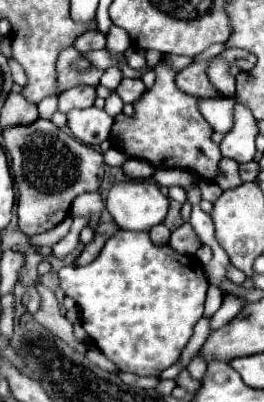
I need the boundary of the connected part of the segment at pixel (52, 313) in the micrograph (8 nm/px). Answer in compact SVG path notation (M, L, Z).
M37 284L37 290L39 290L39 294L41 294L43 304L41 304L41 310L35 314L35 320L37 320L41 326L45 326L49 332L53 332L55 336L59 336L63 342L67 342L73 350L77 350L77 352L81 352L81 354L87 354L87 350L89 350L87 344L83 344L83 342L79 342L79 340L75 338L71 322L59 312L55 294L53 294L49 288L41 286L41 284Z

